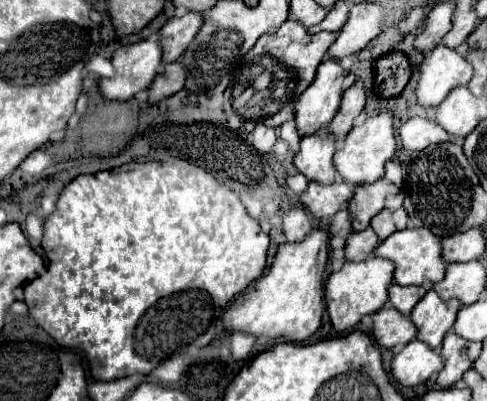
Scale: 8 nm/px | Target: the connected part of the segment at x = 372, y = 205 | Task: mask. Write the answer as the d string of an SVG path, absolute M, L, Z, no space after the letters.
M384 179L372 183L372 185L358 185L354 187L354 197L350 201L350 219L354 231L362 231L370 225L370 219L384 209L386 197L396 195L398 189L392 183L386 183Z

